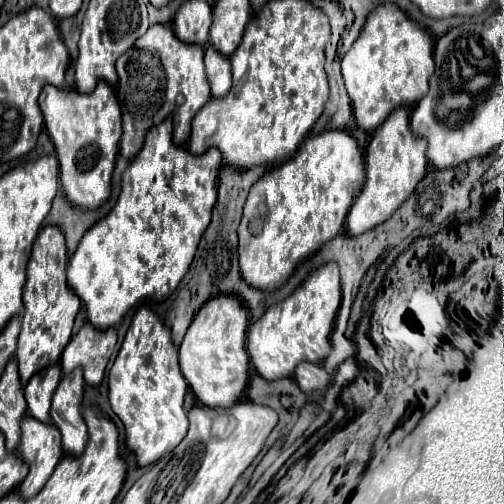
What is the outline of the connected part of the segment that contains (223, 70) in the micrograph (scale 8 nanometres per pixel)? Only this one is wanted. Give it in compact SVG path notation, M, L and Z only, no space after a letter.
M206 46L206 74L212 96L224 96L230 90L230 62L214 46Z

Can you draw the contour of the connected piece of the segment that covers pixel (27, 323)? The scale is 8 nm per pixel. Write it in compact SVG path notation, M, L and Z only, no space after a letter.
M58 226L42 228L34 242L28 270L26 270L24 316L22 316L22 330L18 338L18 350L16 350L22 384L26 384L32 378L32 374L36 374L38 370L56 364L64 346L70 340L74 318L80 310L80 298L66 282L66 262L68 262L68 254L66 254L62 230Z

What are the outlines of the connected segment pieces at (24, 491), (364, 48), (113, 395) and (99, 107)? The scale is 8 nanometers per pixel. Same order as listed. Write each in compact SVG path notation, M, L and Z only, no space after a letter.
M30 414L22 418L20 428L22 442L18 454L24 458L24 462L28 462L30 474L20 484L18 494L24 498L34 498L44 488L60 458L64 456L62 438L60 430L56 430L54 424L44 424Z
M380 4L368 14L366 24L342 58L342 74L352 100L356 124L364 132L376 130L396 106L414 108L426 96L428 80L434 74L434 38L410 20L398 6Z
M140 308L126 332L122 348L108 374L110 404L126 428L126 444L136 454L138 466L150 466L168 450L176 448L188 432L184 398L188 392L186 378L180 370L178 350L172 344L170 330L158 316Z
M98 82L94 92L82 94L48 84L42 88L38 104L48 136L56 146L66 198L80 208L98 208L110 196L110 176L122 136L122 112L112 88L106 82Z

